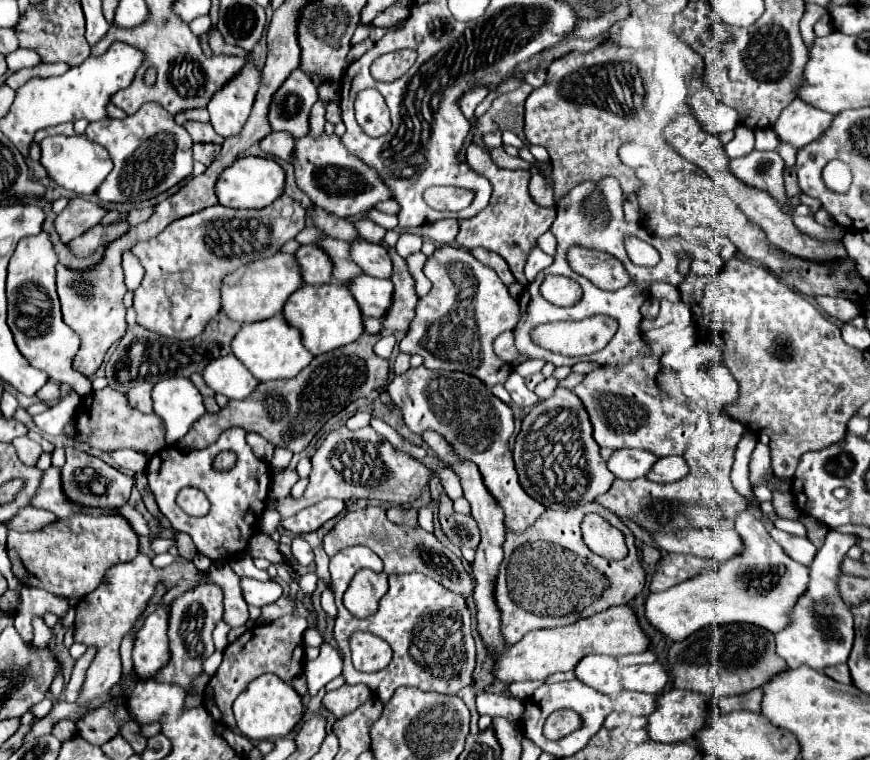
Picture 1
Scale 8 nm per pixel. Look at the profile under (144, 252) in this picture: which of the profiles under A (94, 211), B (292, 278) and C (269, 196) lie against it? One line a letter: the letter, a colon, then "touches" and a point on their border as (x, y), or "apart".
A: apart
B: touches (238, 269)
C: touches (250, 208)

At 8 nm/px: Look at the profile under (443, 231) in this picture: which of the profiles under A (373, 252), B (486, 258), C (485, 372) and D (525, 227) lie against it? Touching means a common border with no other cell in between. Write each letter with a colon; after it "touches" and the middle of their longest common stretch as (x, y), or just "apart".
A: apart
B: apart
C: touches (445, 244)
D: touches (457, 232)

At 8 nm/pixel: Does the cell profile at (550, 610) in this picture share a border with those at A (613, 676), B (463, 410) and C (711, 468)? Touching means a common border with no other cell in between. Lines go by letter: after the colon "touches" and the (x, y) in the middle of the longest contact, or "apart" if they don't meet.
A: apart
B: touches (527, 528)
C: touches (609, 509)

